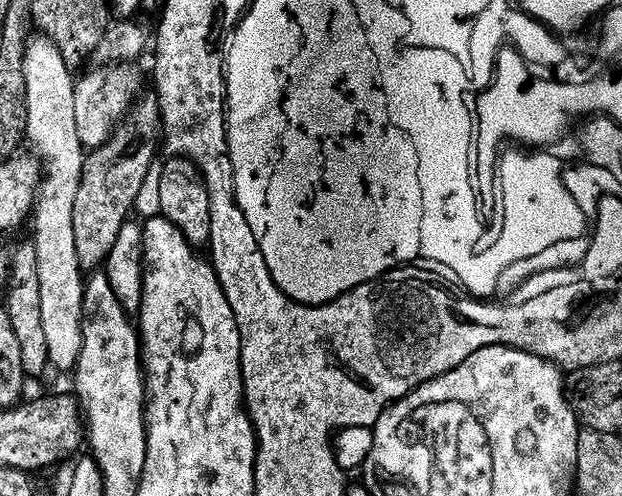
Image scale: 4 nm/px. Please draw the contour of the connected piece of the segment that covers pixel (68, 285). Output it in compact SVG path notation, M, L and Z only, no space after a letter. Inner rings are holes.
M42 33L30 36L23 59L28 110L25 141L36 159L43 164L44 177L34 190L31 206L31 242L34 245L40 293L37 314L42 333L45 334L50 366L67 373L74 370L83 351L82 319L86 290L74 240L73 210L87 153L77 134L74 114L76 82L70 70L72 68L60 53L58 43Z

